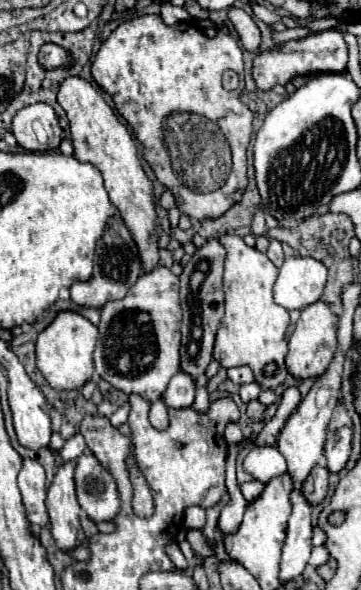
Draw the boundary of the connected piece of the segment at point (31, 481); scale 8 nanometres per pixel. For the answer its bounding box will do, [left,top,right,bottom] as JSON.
[18,459,48,529]

